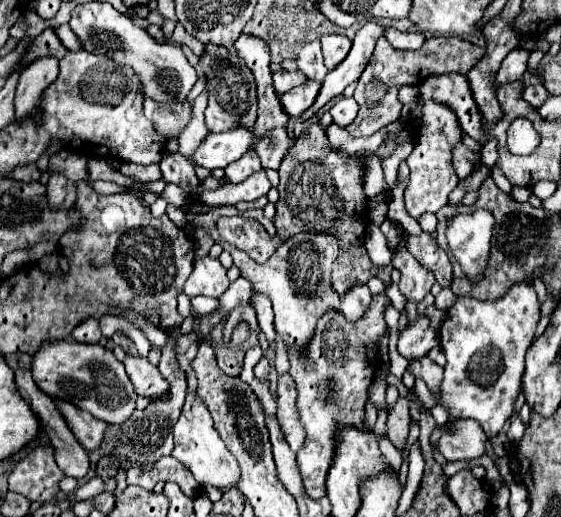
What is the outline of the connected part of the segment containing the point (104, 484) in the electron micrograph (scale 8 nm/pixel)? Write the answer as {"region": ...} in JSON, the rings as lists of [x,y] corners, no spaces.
{"region":[[[93,477],[93,479],[89,479],[85,485],[77,487],[77,491],[75,491],[75,499],[77,499],[77,501],[93,499],[93,497],[97,497],[97,495],[103,493],[103,491],[115,493],[115,489],[117,489],[117,481],[115,481],[115,477],[111,477],[111,479],[107,479],[107,481],[103,481],[101,477]]]}

